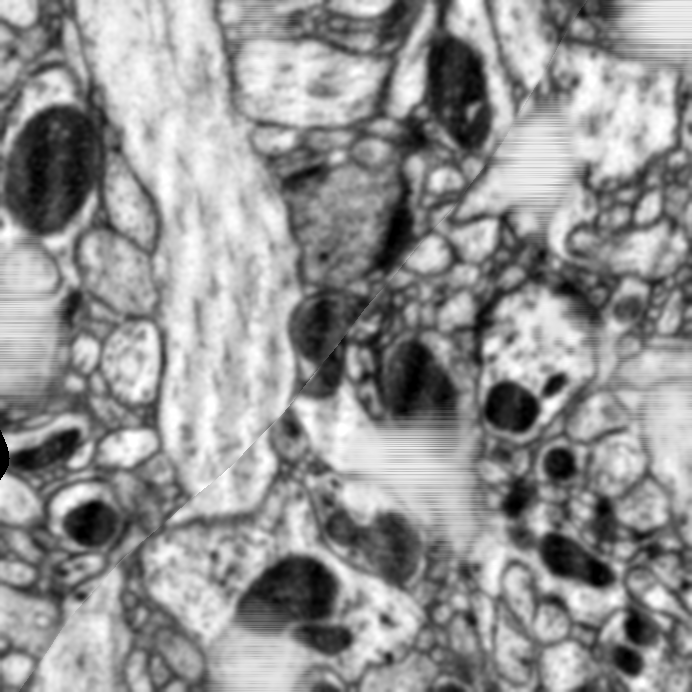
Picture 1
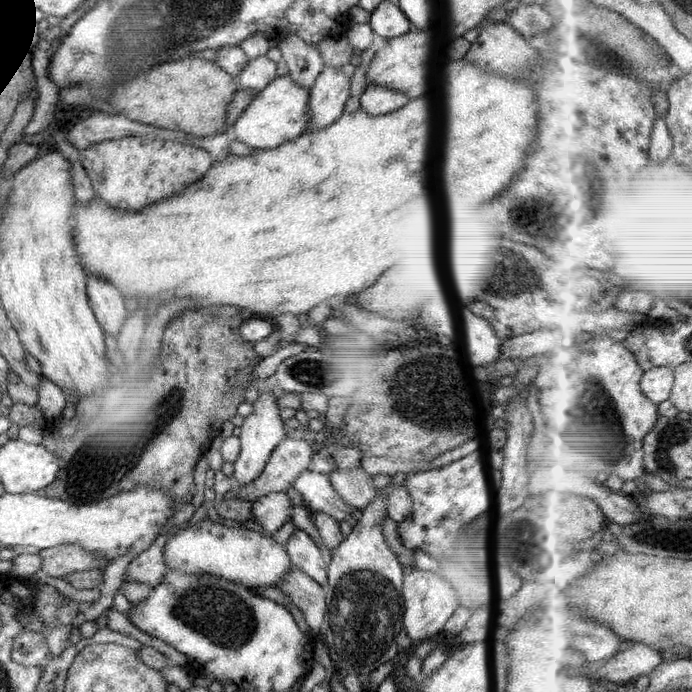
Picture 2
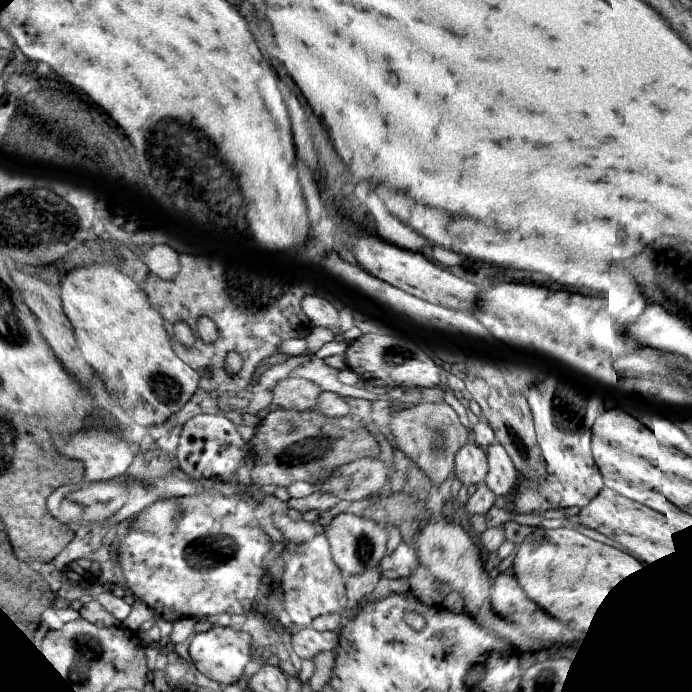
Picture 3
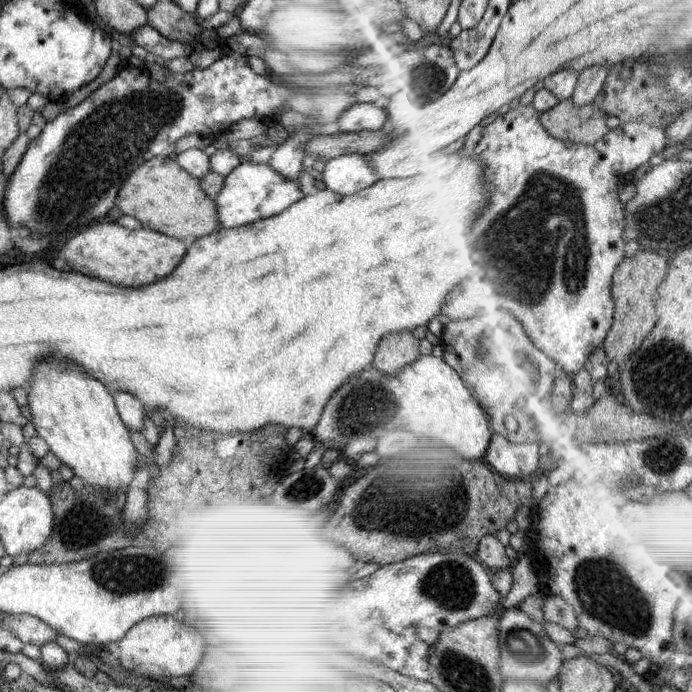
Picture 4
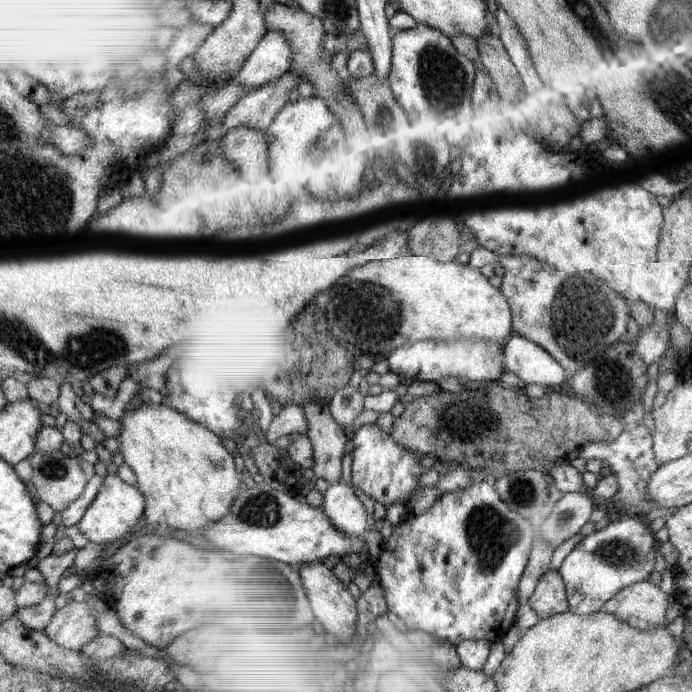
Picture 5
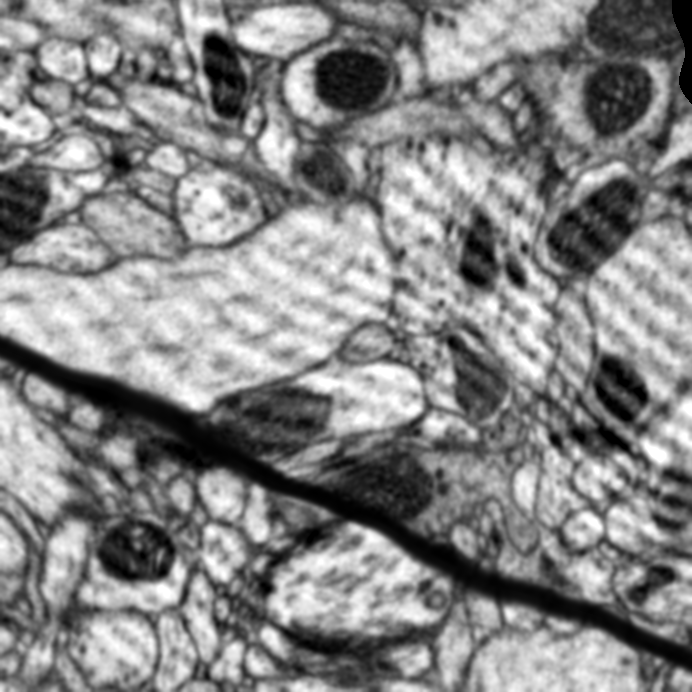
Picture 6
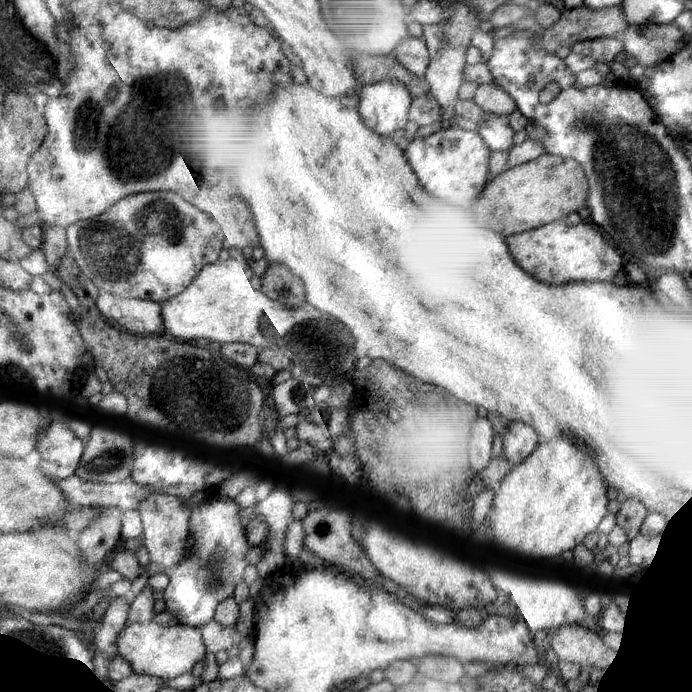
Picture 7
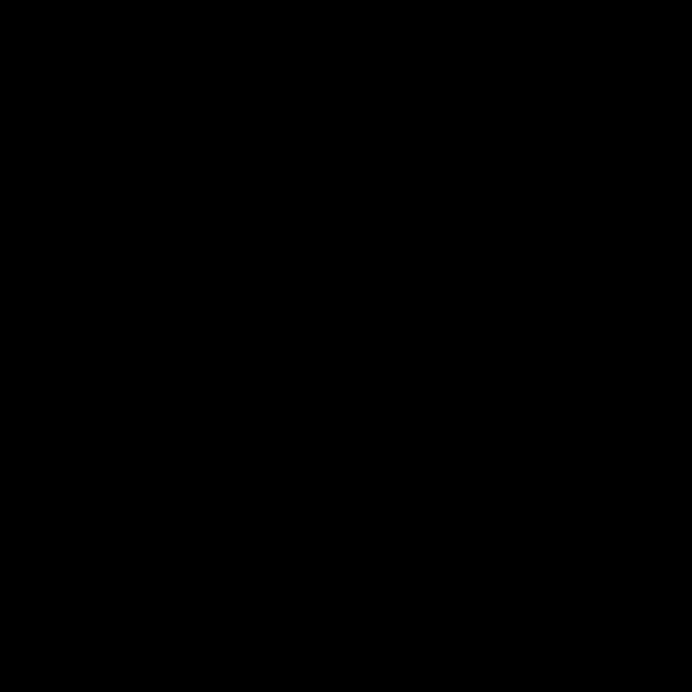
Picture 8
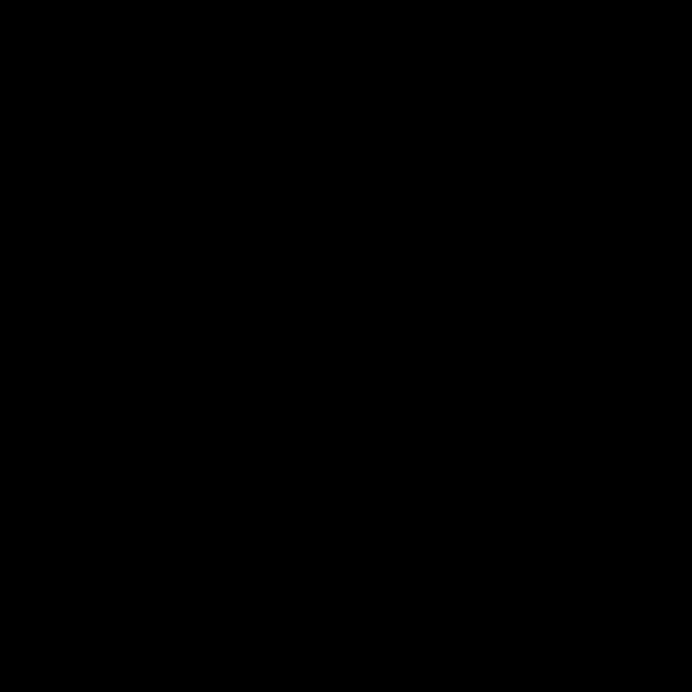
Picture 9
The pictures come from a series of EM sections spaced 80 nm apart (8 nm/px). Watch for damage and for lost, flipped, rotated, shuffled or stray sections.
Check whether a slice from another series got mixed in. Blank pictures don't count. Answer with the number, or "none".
3

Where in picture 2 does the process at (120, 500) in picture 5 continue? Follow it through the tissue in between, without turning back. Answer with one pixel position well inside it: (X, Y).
(27, 468)

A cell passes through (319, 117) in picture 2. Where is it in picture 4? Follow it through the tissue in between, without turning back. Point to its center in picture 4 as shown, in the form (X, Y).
(287, 160)

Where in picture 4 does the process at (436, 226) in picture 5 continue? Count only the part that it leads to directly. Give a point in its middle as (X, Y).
(396, 351)

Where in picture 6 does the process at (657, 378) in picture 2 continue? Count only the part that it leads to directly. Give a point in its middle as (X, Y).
(583, 531)

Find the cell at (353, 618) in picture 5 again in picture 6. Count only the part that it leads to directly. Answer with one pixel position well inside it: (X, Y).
(198, 611)

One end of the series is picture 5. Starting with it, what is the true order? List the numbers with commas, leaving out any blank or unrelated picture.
5, 6, 1, 7, 4, 2

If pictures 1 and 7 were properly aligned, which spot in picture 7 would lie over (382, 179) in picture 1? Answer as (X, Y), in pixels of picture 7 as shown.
(421, 474)

